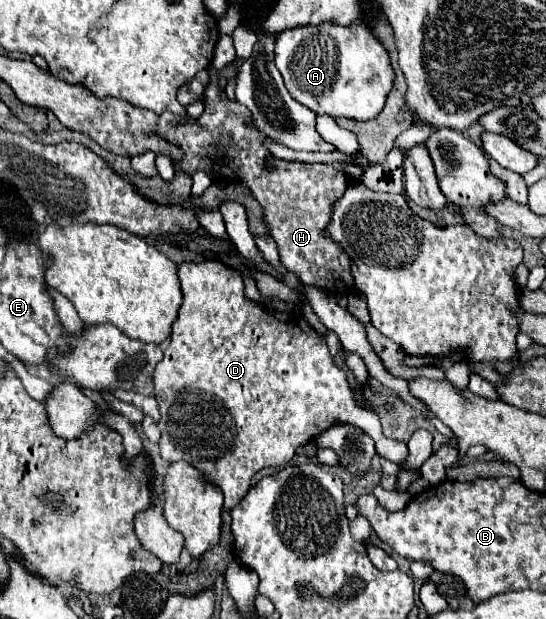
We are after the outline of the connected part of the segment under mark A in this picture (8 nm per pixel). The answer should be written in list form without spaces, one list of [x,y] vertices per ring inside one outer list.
[[[354,21],[348,27],[302,25],[286,29],[276,37],[274,51],[276,67],[280,69],[290,95],[318,115],[368,121],[382,111],[394,85],[388,51],[362,21]]]

